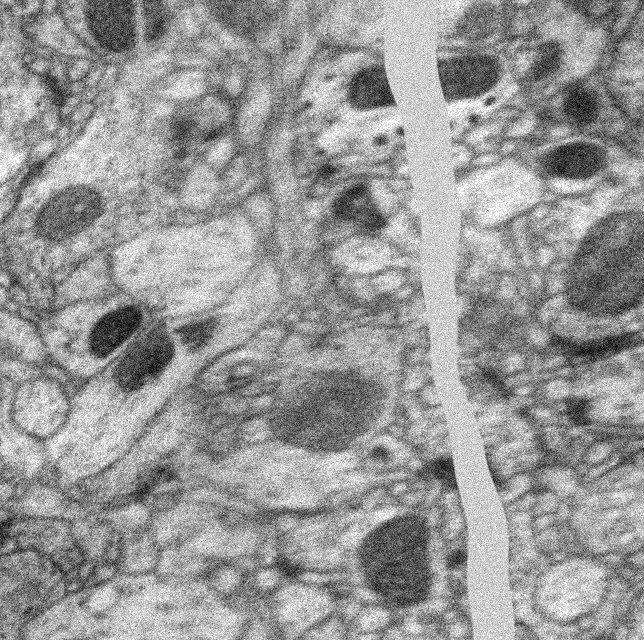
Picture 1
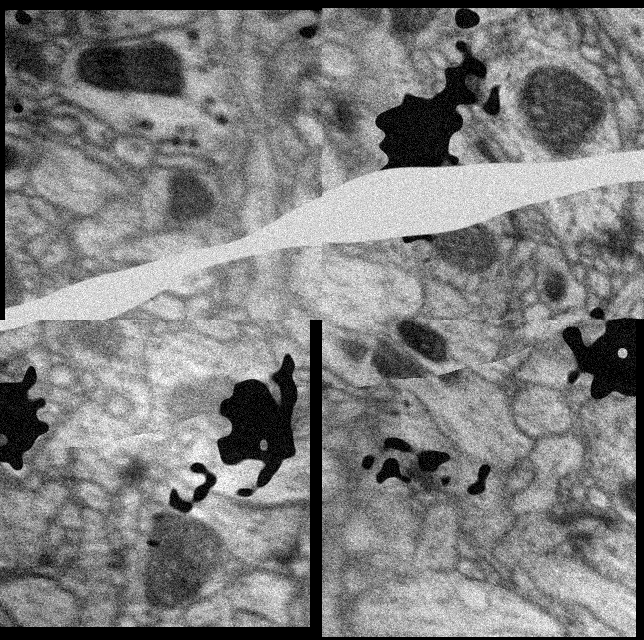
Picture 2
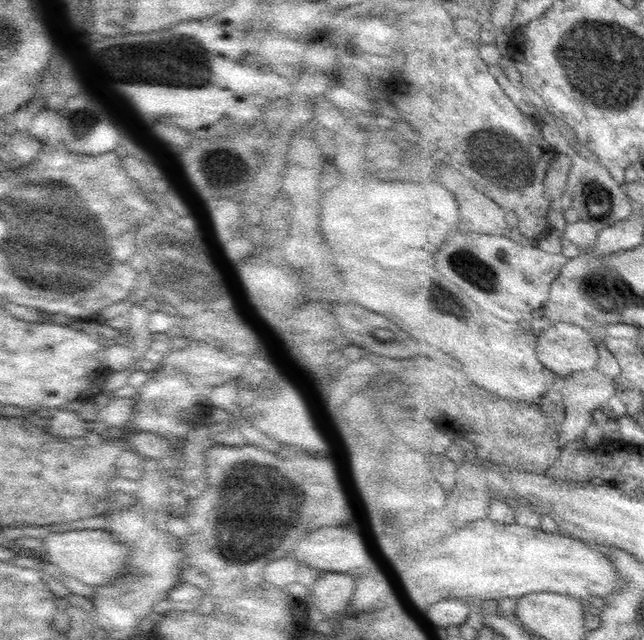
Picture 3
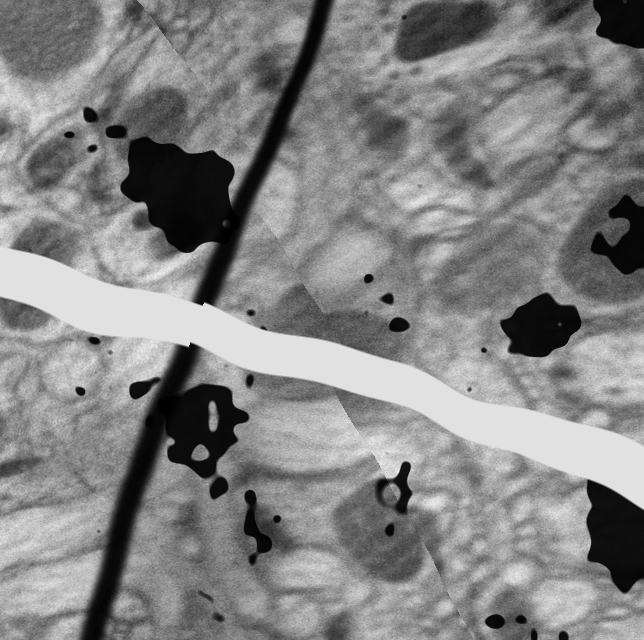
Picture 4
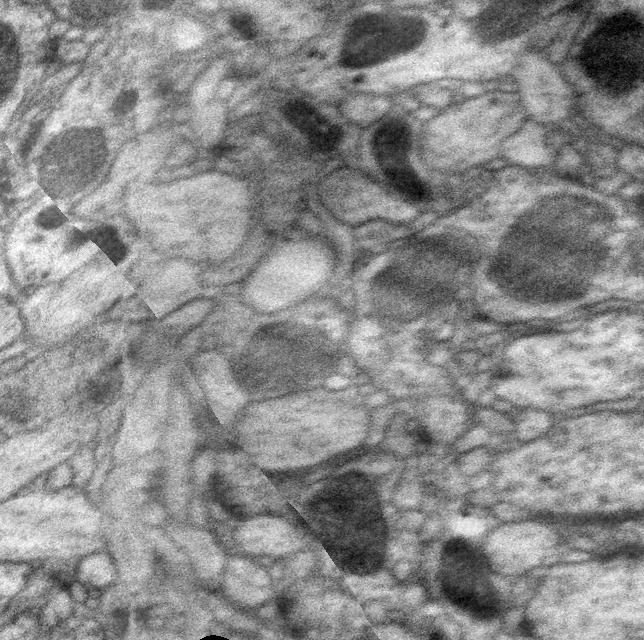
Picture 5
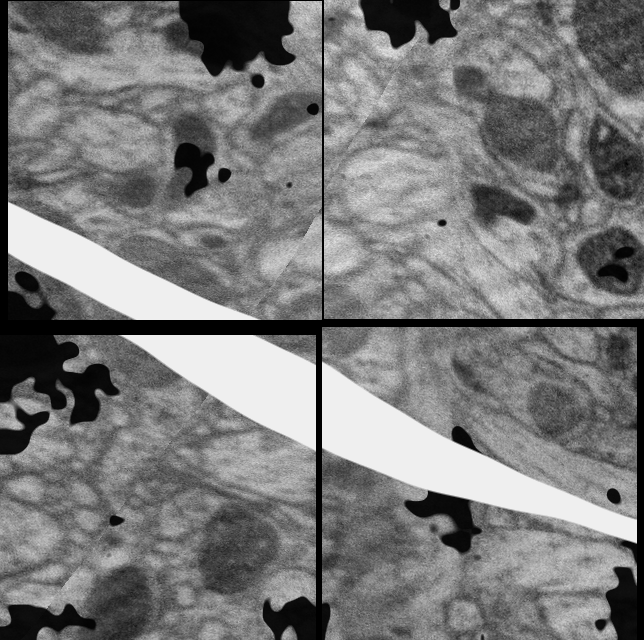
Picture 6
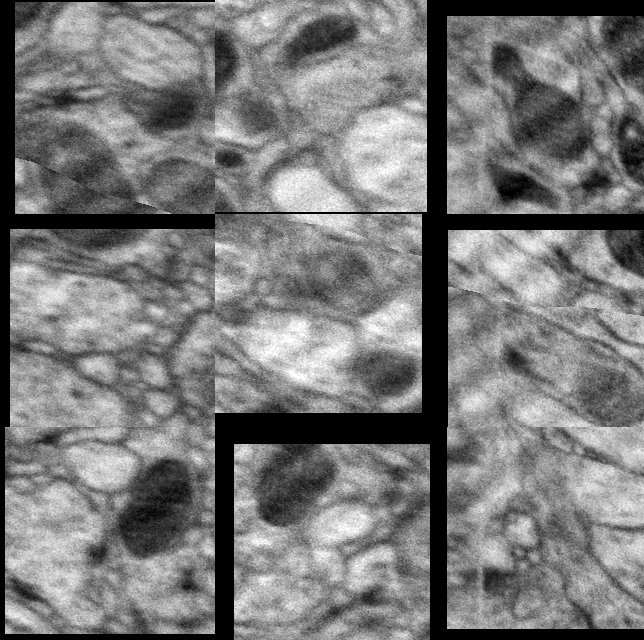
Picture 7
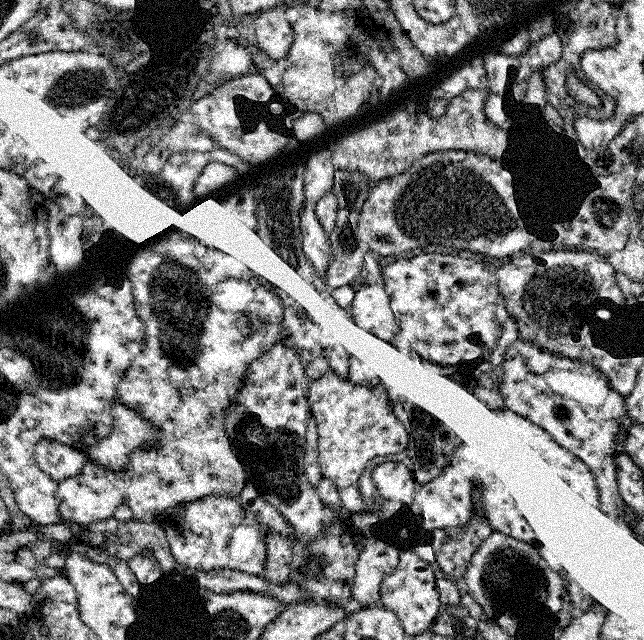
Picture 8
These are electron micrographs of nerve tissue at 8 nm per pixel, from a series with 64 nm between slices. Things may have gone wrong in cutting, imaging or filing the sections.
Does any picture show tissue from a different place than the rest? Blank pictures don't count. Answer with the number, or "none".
8

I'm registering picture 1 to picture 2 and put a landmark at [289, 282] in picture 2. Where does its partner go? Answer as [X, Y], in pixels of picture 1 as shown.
[266, 260]

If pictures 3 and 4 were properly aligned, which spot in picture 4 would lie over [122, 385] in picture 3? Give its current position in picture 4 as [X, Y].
[542, 386]

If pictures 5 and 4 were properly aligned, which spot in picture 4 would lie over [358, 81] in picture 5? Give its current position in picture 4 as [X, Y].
[415, 73]

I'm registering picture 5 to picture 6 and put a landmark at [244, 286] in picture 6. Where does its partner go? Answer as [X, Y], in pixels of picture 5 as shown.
[347, 289]

